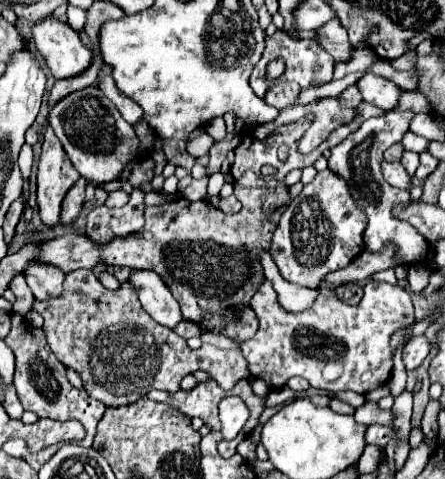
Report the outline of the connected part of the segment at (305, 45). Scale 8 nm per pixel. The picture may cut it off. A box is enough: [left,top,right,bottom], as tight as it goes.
[250,31,334,97]

